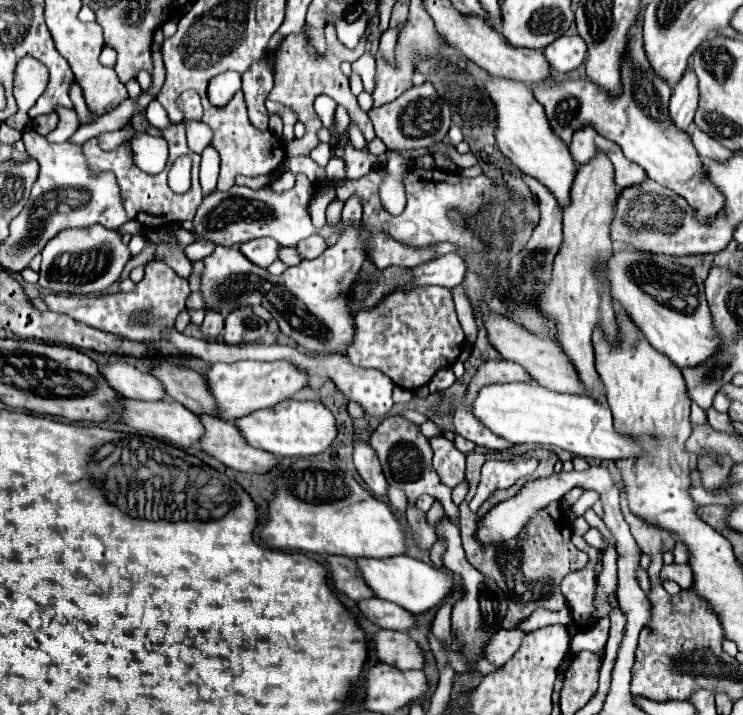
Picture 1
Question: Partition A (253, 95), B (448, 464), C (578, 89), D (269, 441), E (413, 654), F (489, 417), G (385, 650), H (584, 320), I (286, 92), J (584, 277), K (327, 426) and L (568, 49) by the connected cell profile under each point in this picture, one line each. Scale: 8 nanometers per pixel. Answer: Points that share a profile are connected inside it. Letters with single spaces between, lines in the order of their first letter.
A
B
C
D K
E G
F
H J
I
L

